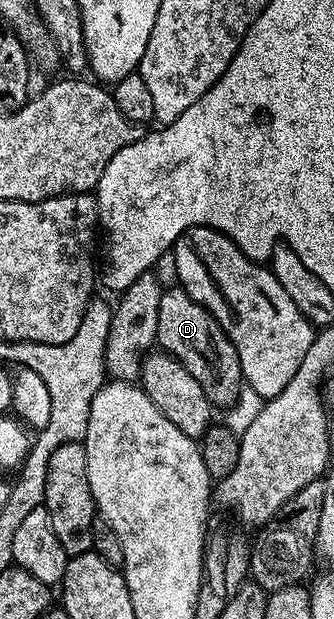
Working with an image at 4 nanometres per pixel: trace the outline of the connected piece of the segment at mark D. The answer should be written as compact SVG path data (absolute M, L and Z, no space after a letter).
M166 288L159 299L159 327L156 344L187 367L190 375L203 387L203 395L214 407L228 407L237 402L243 388L239 355L223 327L187 291Z

